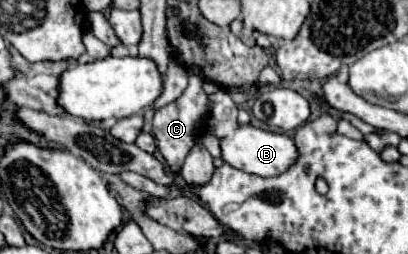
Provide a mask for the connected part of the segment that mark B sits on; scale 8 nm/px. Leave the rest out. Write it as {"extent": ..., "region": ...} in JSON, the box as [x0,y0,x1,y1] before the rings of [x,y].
{"extent":[209,89,299,177],"region":[[[219,89],[213,95],[223,95],[223,97],[213,99],[213,109],[211,109],[211,119],[209,119],[211,133],[221,139],[223,161],[227,161],[229,165],[233,165],[245,173],[253,173],[259,177],[281,175],[283,171],[287,171],[287,167],[291,167],[291,163],[295,163],[295,159],[299,157],[299,151],[295,147],[293,137],[289,137],[285,133],[263,131],[253,125],[239,125],[237,123],[237,105],[229,97],[229,93]]]}

